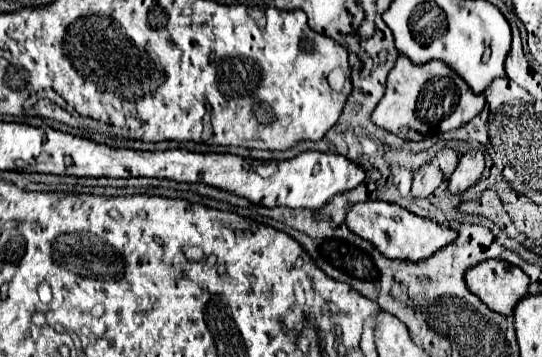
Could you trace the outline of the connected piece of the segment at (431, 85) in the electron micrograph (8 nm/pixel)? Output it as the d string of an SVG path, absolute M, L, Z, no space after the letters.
M399 56L397 64L387 76L385 96L375 106L371 120L375 126L405 138L429 138L439 132L455 130L475 118L485 106L483 94L473 94L465 80L455 74L447 64L431 60L425 64L413 64L407 56Z

